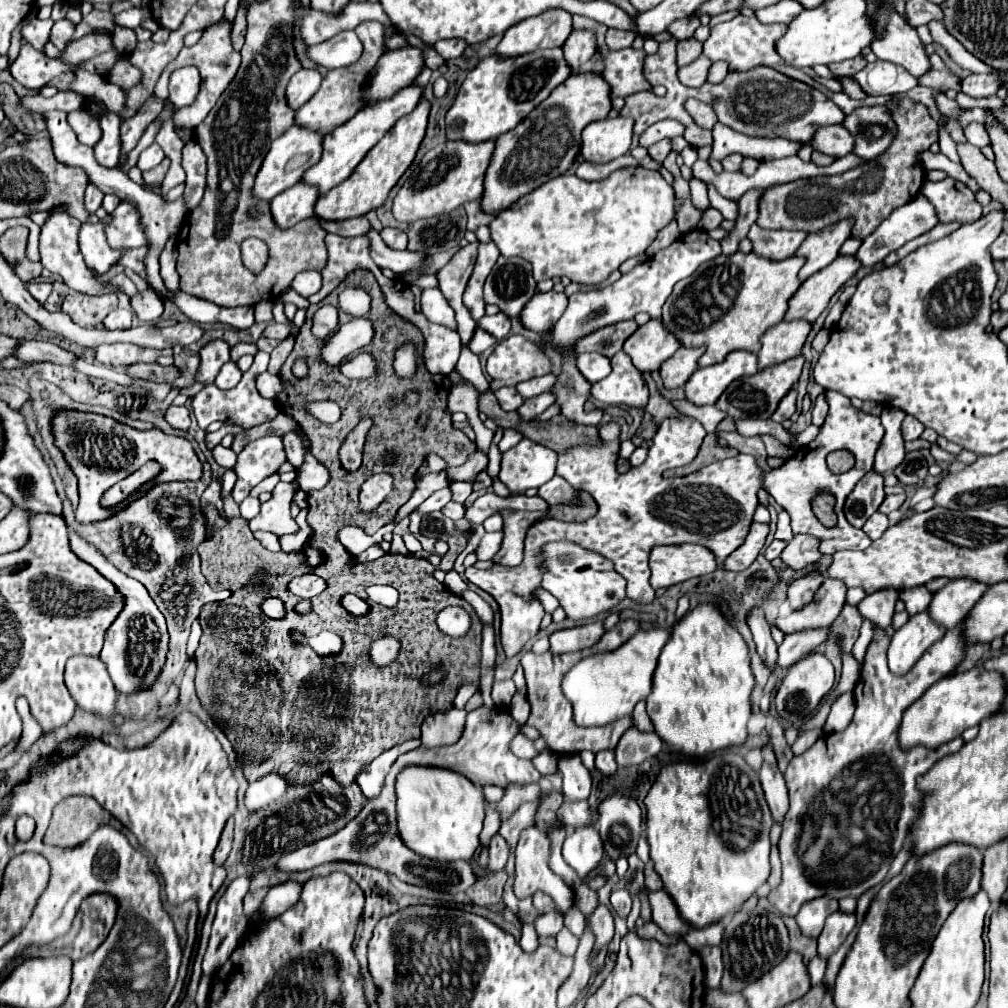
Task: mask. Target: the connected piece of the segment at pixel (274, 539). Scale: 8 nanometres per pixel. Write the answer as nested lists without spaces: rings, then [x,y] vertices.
[[[257,531],[253,535],[268,550],[273,552],[281,551],[279,538],[275,534],[266,531]]]

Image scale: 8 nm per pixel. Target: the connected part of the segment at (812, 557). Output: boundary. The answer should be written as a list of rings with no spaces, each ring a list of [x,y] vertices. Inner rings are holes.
[[[809,534],[793,536],[793,540],[781,552],[781,558],[793,570],[799,570],[799,568],[805,568],[809,564],[815,564],[821,558],[819,538],[809,536]]]

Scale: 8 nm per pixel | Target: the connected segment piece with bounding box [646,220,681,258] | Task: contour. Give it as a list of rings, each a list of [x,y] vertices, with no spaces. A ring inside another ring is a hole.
[[[673,220],[670,222],[663,230],[659,232],[657,238],[652,242],[649,248],[646,251],[648,258],[655,256],[659,251],[670,246],[675,240],[678,240],[681,237],[679,232],[677,222]]]

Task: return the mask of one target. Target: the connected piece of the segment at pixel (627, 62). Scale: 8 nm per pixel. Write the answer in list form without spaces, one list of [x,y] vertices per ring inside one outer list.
[[[573,14],[573,30],[589,30],[595,32],[597,38],[597,52],[603,58],[603,78],[611,86],[611,98],[625,98],[629,94],[651,90],[651,84],[647,82],[643,74],[643,62],[645,62],[645,50],[635,48],[623,48],[623,50],[611,50],[605,44],[605,32],[607,26],[599,24],[597,20],[591,20],[587,16]]]

